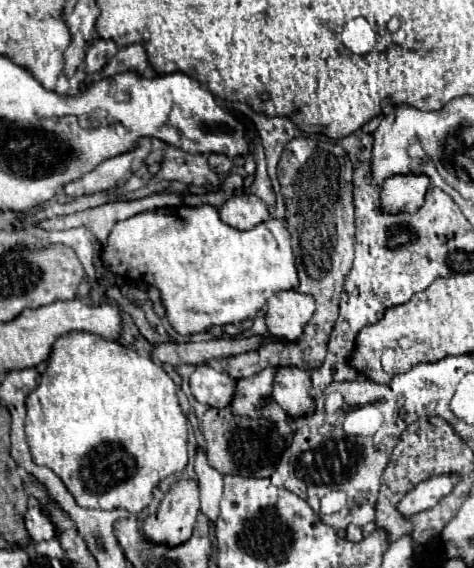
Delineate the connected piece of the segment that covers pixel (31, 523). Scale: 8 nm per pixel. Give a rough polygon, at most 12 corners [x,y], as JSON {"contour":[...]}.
{"contour":[[40,506],[28,508],[26,530],[34,544],[56,536]]}

